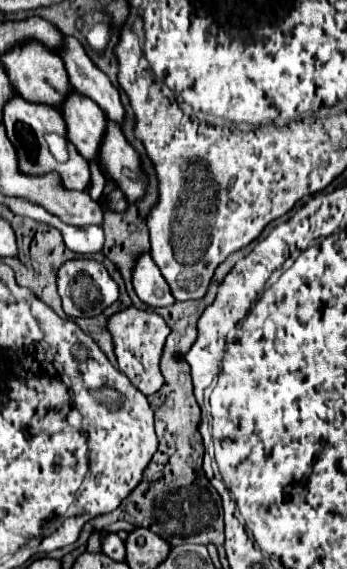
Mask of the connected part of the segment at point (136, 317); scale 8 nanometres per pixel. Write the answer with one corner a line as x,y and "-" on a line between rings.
129,305
109,317
107,331
111,333
115,357
119,361
119,369
131,379
131,383
143,395
153,395
155,391
159,391
163,385
163,377
159,371
159,357
161,357
165,337
169,335
169,327
163,321
163,317
153,311
141,311
133,305

